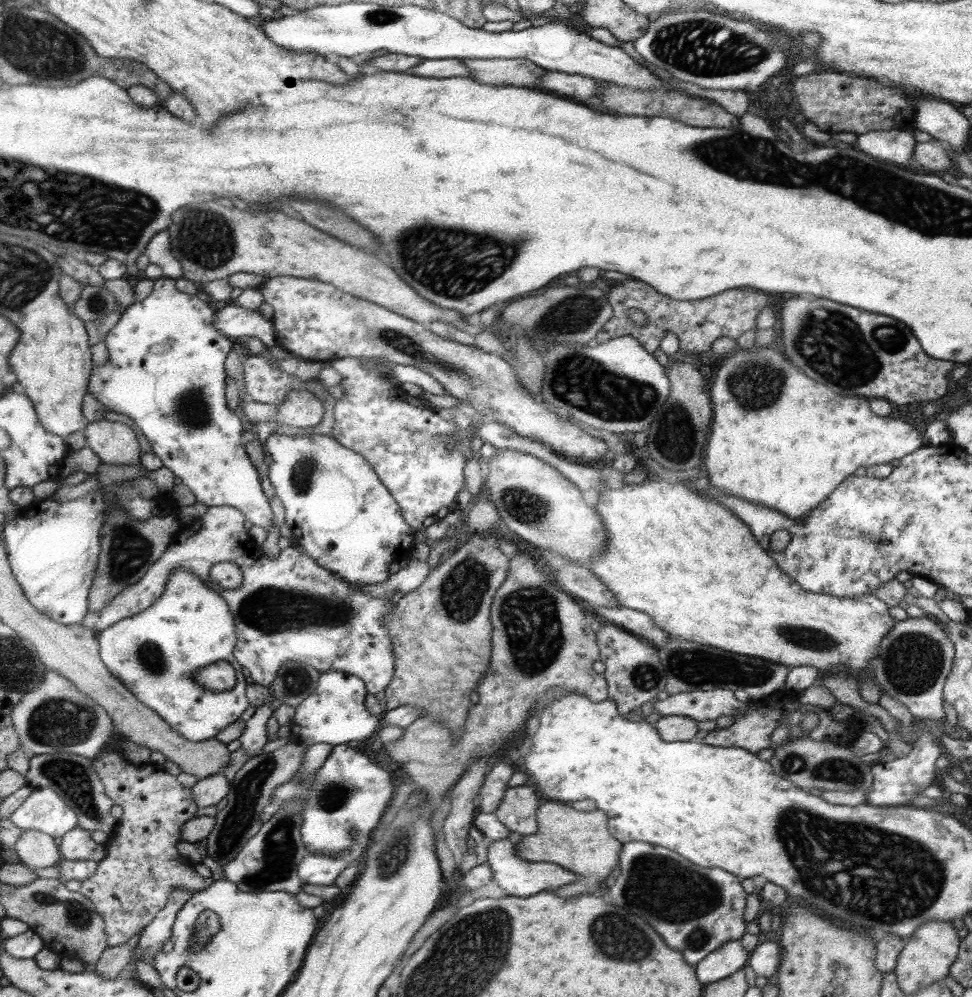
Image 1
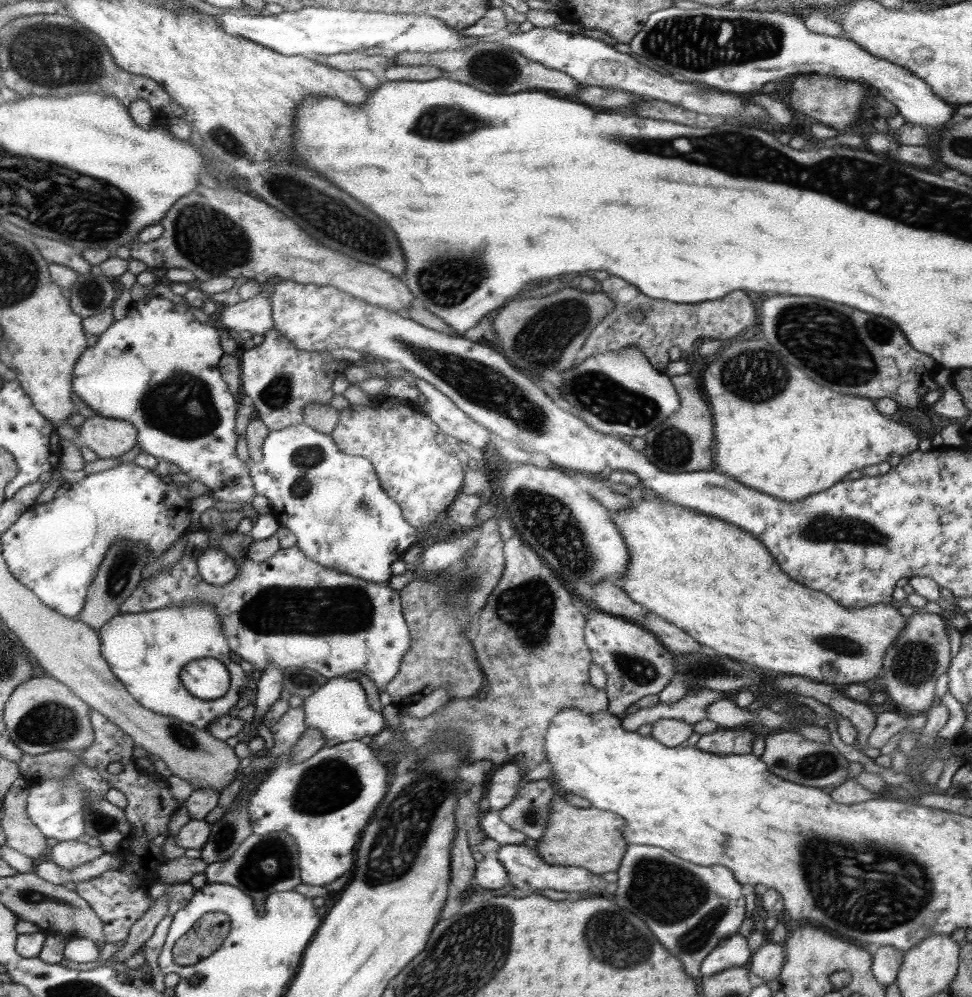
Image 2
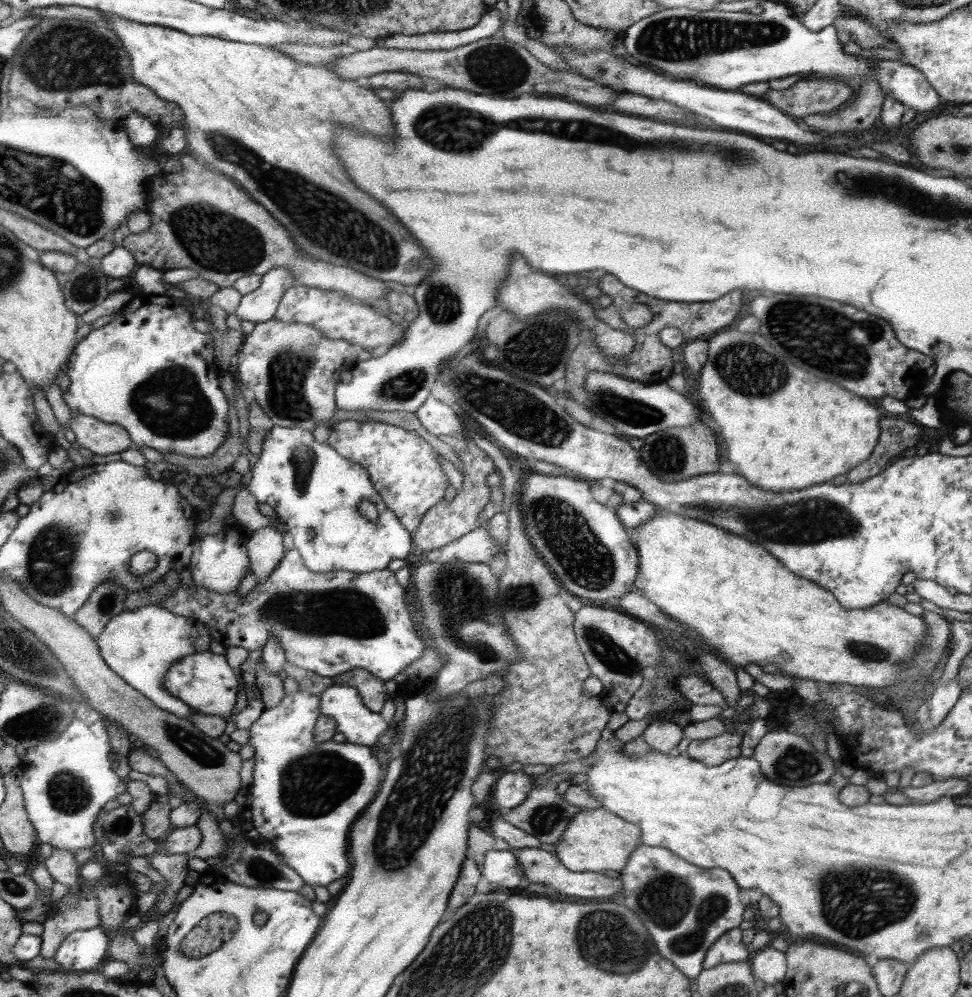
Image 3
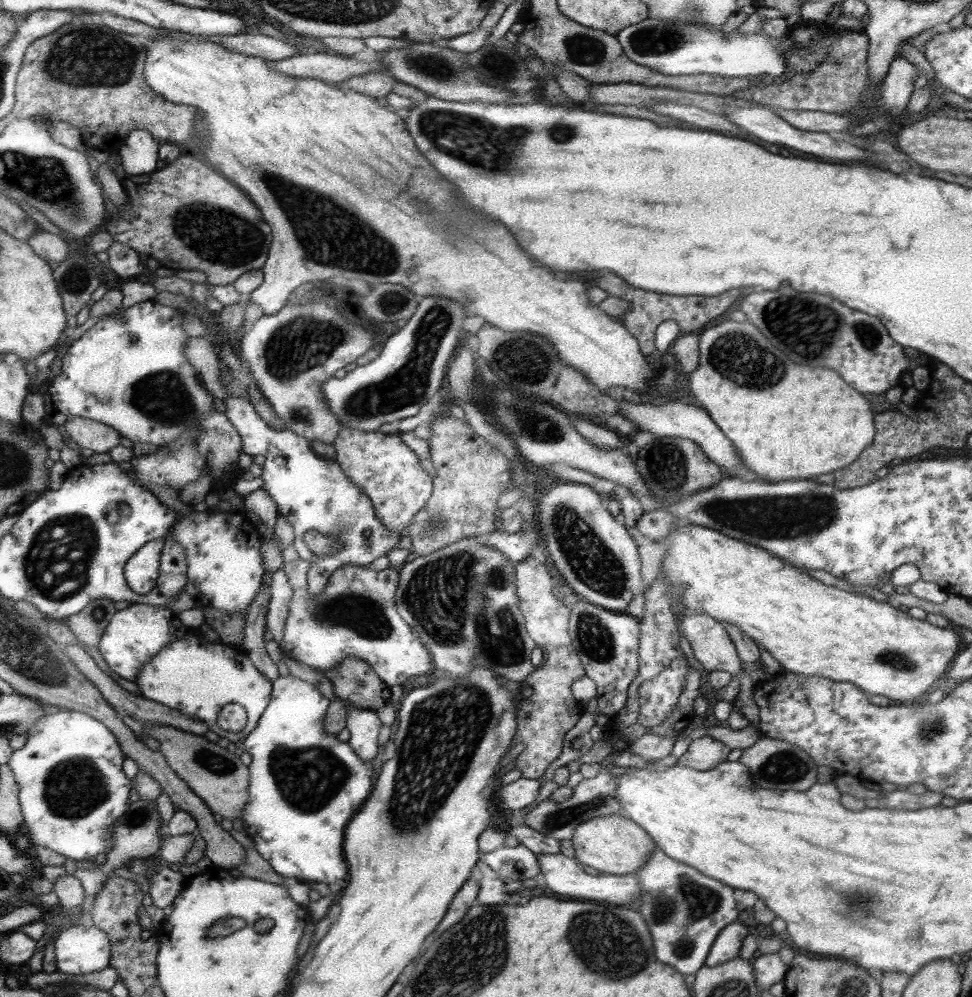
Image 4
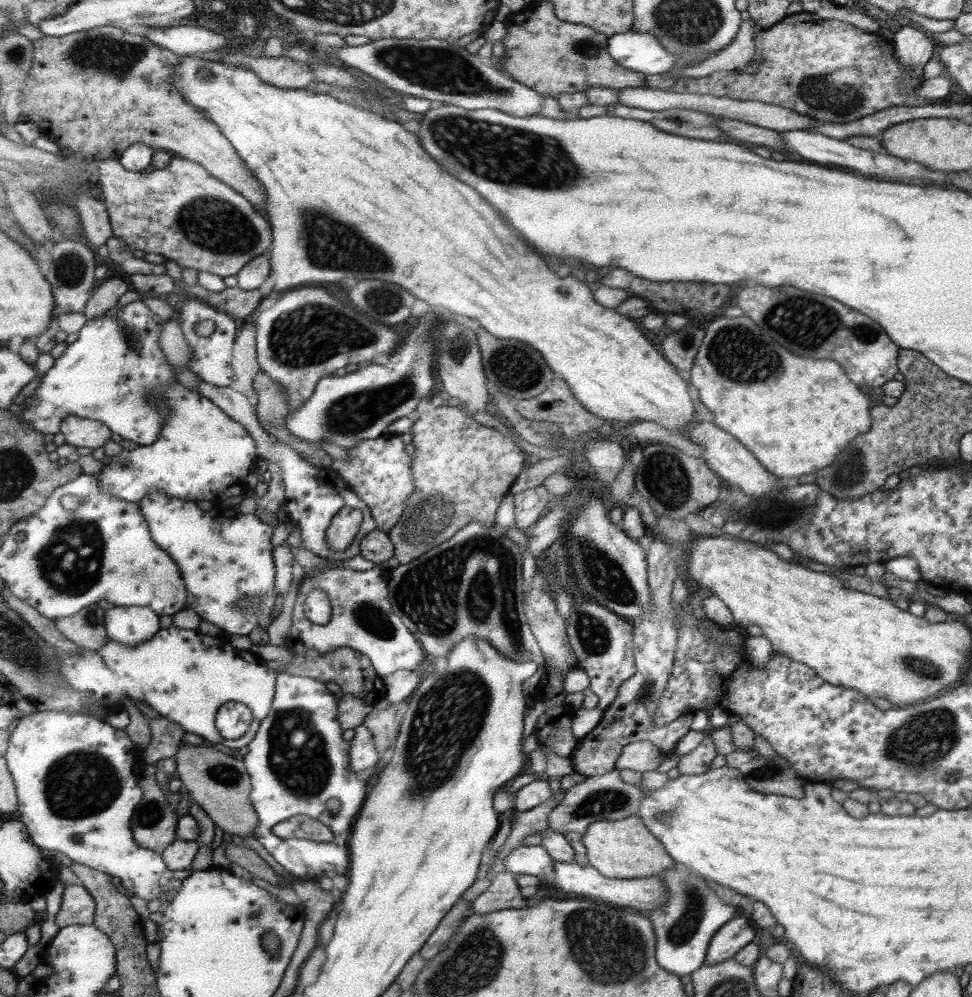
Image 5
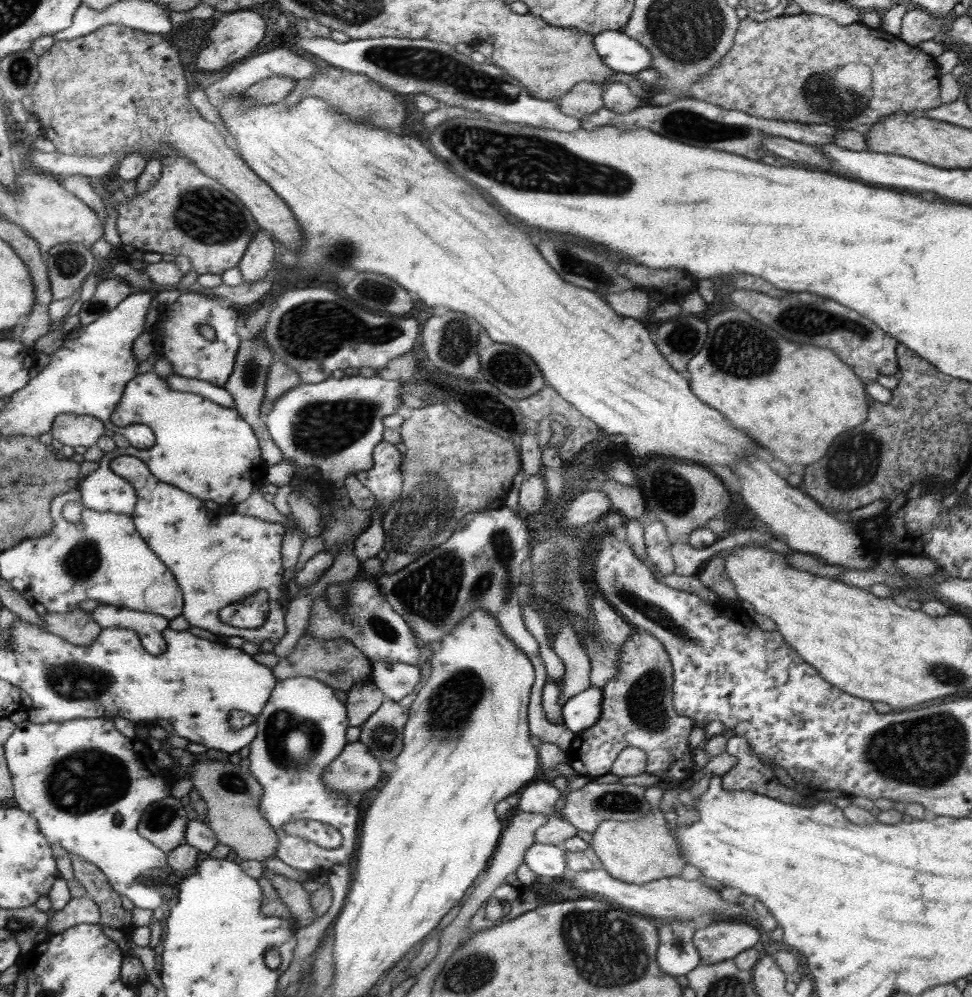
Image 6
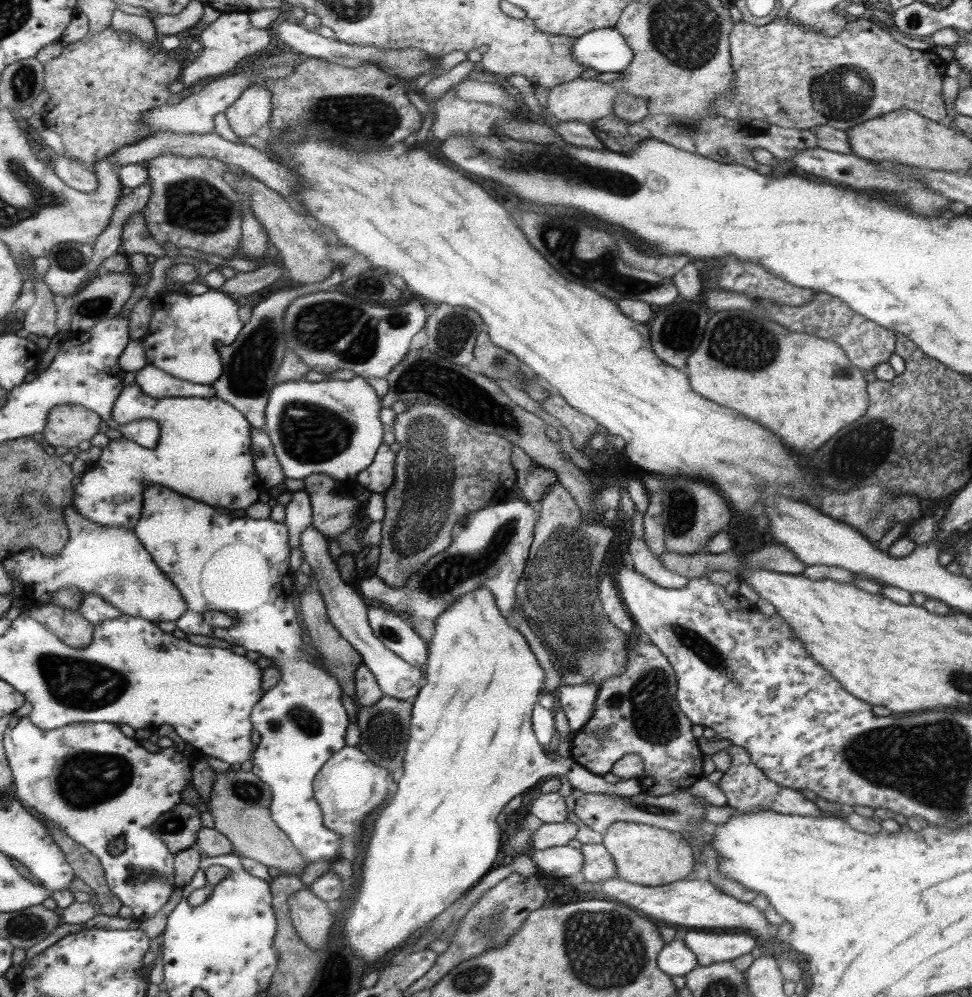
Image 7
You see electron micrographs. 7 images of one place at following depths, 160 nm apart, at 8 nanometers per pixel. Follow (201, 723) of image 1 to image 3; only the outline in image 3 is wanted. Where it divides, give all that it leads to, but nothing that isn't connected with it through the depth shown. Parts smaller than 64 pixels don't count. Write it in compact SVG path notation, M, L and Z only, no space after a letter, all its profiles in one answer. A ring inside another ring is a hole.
M155 604L155 605L145 605L133 611L124 610L120 614L117 614L116 616L114 616L114 618L111 618L108 621L108 624L106 624L106 626L104 627L104 630L102 630L102 632L100 633L100 636L97 639L95 639L95 641L99 646L100 654L102 655L104 662L106 662L106 664L111 668L111 670L115 674L118 674L126 683L132 686L134 690L141 692L146 698L148 698L149 701L152 701L158 708L171 712L172 714L175 714L176 716L178 716L178 718L188 719L192 716L192 713L198 713L198 712L193 712L193 710L191 709L191 706L188 706L188 704L186 704L185 702L182 702L179 698L174 698L174 696L172 696L165 689L165 684L163 682L164 682L164 678L166 678L166 672L170 670L169 669L170 665L173 665L173 662L175 660L178 660L179 658L182 658L182 657L187 657L188 655L191 655L191 654L210 651L210 642L212 637L209 634L209 631L210 631L209 628L203 622L200 622L198 619L194 617L185 617L185 616L174 614L172 611L166 610L164 607L161 607L160 605Z

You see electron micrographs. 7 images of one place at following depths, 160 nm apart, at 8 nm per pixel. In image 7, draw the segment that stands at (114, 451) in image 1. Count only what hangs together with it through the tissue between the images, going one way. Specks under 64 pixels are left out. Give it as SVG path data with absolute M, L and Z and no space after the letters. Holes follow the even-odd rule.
M54 406L48 414L46 427L44 428L44 441L55 448L57 446L74 447L80 442L90 441L100 431L102 420L96 412L86 410L81 406Z

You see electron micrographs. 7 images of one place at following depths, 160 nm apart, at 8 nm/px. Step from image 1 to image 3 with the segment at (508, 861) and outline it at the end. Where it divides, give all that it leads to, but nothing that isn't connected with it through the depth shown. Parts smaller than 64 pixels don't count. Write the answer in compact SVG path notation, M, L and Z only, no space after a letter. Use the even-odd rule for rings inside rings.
M522 848L514 851L521 868L524 869L524 885L542 884L558 890L560 894L578 896L578 898L613 898L613 895L622 891L622 880L610 878L604 873L592 871L571 871L560 862L556 853L551 853L539 848Z

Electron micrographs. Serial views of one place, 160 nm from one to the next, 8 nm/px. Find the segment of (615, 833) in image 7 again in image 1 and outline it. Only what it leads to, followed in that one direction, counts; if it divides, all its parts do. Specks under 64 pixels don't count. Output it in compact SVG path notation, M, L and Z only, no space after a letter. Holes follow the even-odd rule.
M544 800L537 810L537 832L528 836L523 835L522 841L515 844L515 851L524 860L530 862L551 862L568 869L580 880L605 880L610 876L615 866L619 865L619 856L623 843L616 840L608 830L608 815L600 809L583 813L572 808L567 802Z

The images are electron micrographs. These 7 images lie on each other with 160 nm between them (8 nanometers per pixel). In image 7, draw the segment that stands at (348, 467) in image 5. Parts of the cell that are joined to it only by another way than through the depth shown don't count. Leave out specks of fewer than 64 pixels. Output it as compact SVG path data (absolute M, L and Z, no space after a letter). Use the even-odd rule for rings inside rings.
M384 443L378 448L374 461L356 476L355 481L372 493L387 491L394 482L395 453Z

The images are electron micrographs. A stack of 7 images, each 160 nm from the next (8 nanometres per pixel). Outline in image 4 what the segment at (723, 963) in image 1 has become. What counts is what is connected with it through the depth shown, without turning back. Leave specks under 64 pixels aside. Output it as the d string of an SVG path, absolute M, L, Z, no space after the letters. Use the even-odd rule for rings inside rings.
M736 922L727 924L719 932L720 934L718 934L710 953L708 953L705 964L709 967L714 967L727 960L738 957L742 942L744 938L749 936L751 931L753 930L745 927L743 924Z

